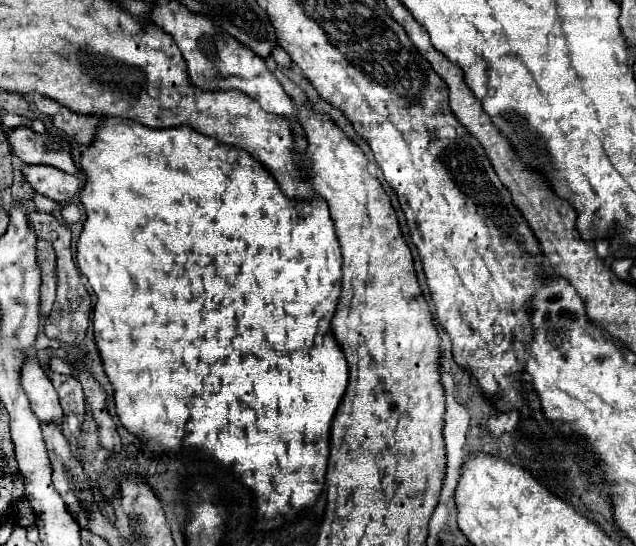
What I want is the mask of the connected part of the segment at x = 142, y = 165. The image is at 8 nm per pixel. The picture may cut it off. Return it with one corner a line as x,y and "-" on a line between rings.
118,117
100,119
100,129
96,129
92,145
80,155
80,169
86,175
84,187
80,189
86,223
76,245
76,261
96,293
94,339
104,361
104,371
114,387
120,423
140,437
148,455
176,451
186,445
202,451
205,460
212,457
232,465
234,477
256,495
258,527
264,525
264,529
270,529
286,520
294,520
296,513
310,507
324,489
326,461
330,453
330,425
348,385
348,363
332,333
332,317
340,297
342,255
326,201
322,197
286,197
272,173
248,151
224,145
212,137
196,133
192,127
150,129

